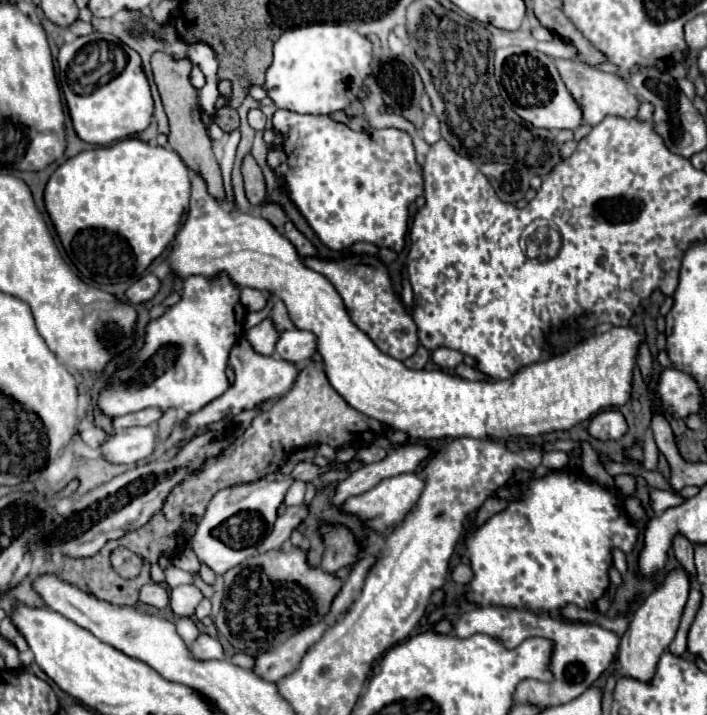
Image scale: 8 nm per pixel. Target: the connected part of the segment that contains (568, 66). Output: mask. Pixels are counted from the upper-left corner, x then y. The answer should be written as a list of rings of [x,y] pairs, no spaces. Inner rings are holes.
[[[556,60],[556,68],[558,68],[568,92],[582,108],[582,124],[596,126],[606,116],[636,118],[638,98],[628,92],[628,84],[620,76],[606,74],[594,66],[588,66],[584,62],[576,62],[576,60]]]

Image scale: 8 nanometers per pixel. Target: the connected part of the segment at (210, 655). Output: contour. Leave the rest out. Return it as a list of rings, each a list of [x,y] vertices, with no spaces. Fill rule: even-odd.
[[[200,634],[192,646],[190,652],[196,660],[222,660],[224,652],[222,652],[222,644],[218,642],[218,638],[208,636],[208,634]]]

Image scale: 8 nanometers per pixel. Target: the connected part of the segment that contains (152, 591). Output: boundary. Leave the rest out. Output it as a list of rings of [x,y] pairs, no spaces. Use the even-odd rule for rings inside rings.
[[[148,582],[142,586],[140,590],[140,602],[154,606],[154,608],[166,608],[168,606],[168,590],[164,584],[156,584],[156,582]]]

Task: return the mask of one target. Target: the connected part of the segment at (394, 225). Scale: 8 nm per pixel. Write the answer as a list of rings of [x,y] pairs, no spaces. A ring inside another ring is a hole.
[[[276,110],[272,124],[274,130],[284,136],[284,142],[270,150],[268,164],[274,168],[276,176],[282,178],[294,204],[300,208],[322,244],[330,250],[344,250],[356,242],[372,242],[402,252],[408,232],[410,204],[424,194],[422,170],[416,162],[412,138],[406,132],[386,128],[386,135],[378,131],[374,136],[368,130],[354,132],[346,124],[334,122],[330,116],[308,116],[288,110]]]

